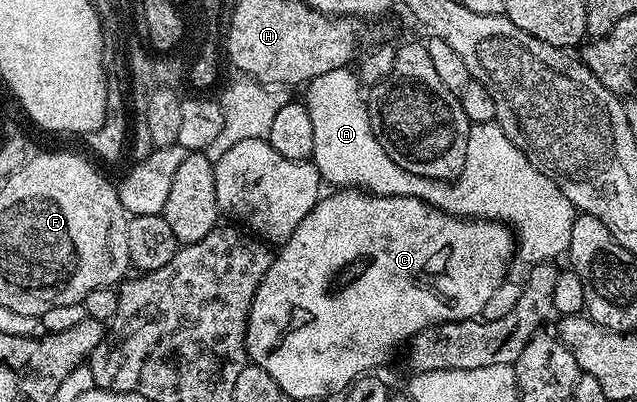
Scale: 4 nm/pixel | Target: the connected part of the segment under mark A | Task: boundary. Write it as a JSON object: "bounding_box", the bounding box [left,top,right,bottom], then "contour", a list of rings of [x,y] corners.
{"bounding_box":[303,68,578,267],"contour":[[[336,68],[334,71],[327,71],[324,75],[316,76],[315,79],[309,81],[306,84],[305,94],[303,94],[303,100],[305,106],[308,108],[308,114],[311,118],[311,124],[314,130],[314,150],[312,151],[311,160],[316,169],[319,170],[322,180],[326,184],[333,184],[333,187],[342,188],[358,188],[364,189],[366,192],[379,194],[381,197],[407,197],[422,199],[429,206],[434,206],[436,209],[443,210],[445,213],[449,213],[456,217],[468,217],[470,219],[484,219],[487,221],[500,221],[502,225],[509,226],[515,234],[515,249],[526,261],[526,266],[532,267],[539,265],[543,261],[553,261],[557,259],[557,256],[564,254],[568,250],[571,243],[571,227],[575,223],[575,219],[578,215],[578,210],[573,208],[571,199],[567,199],[567,195],[563,195],[563,191],[559,191],[557,182],[552,181],[547,175],[543,175],[543,171],[539,171],[529,160],[527,155],[519,147],[515,147],[515,143],[511,143],[511,139],[507,139],[507,135],[501,129],[501,126],[496,121],[488,121],[487,123],[479,123],[478,125],[470,124],[469,126],[469,138],[467,139],[467,159],[465,160],[465,166],[461,168],[461,172],[453,178],[452,181],[443,181],[437,177],[416,175],[413,171],[404,170],[403,167],[396,163],[395,159],[391,159],[387,151],[384,150],[383,145],[379,143],[375,138],[374,129],[371,127],[369,110],[367,108],[367,101],[364,95],[361,82],[358,78],[358,74],[350,68]]]}

